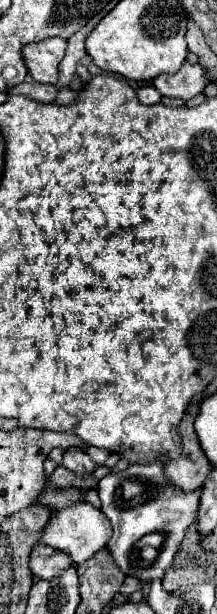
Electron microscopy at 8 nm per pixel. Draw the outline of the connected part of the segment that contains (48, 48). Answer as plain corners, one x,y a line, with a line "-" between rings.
51,38
39,44
27,44
23,48
23,60
29,70
29,76
35,82
55,84
57,82
57,66
65,54
65,40

